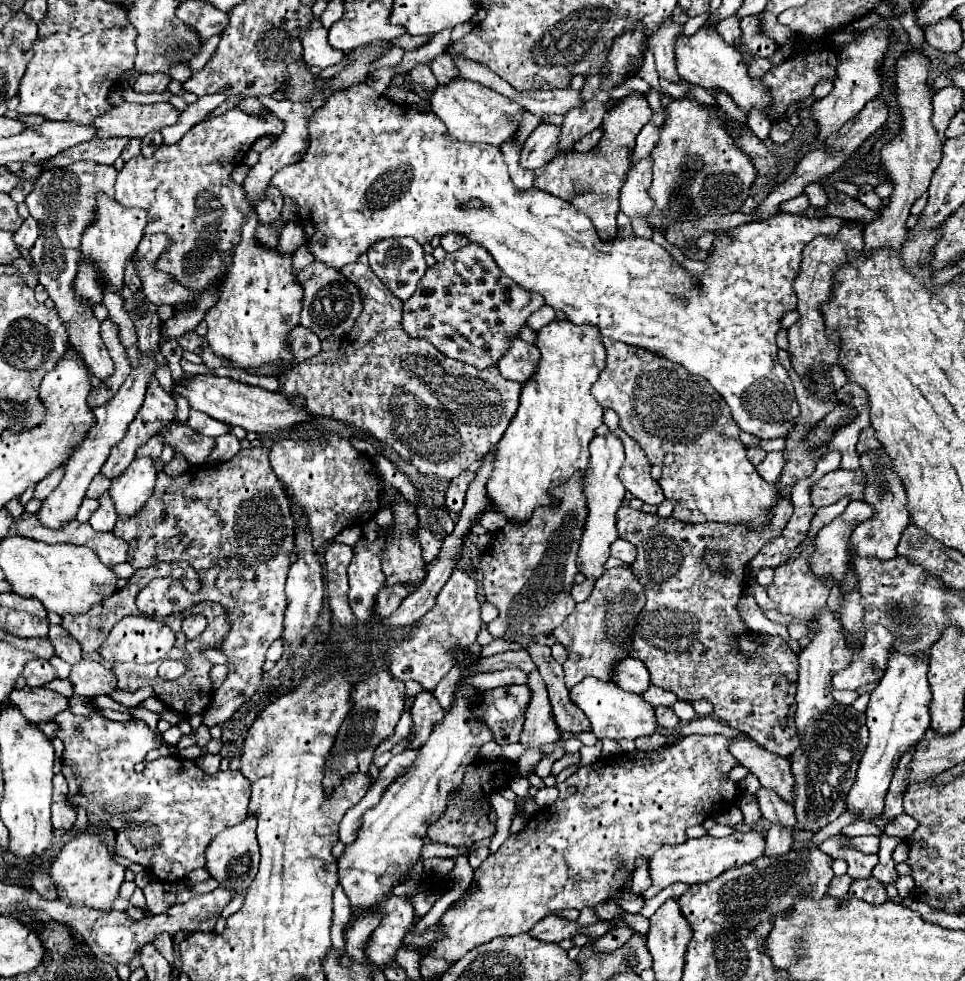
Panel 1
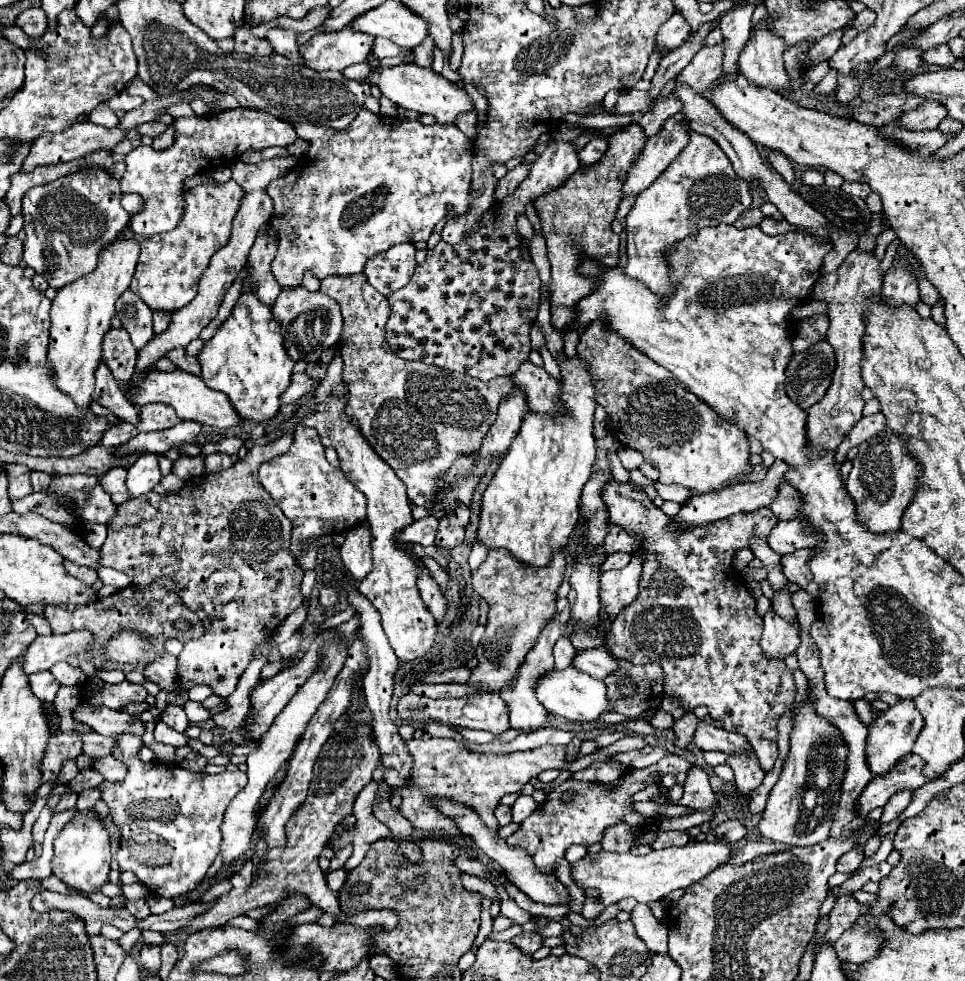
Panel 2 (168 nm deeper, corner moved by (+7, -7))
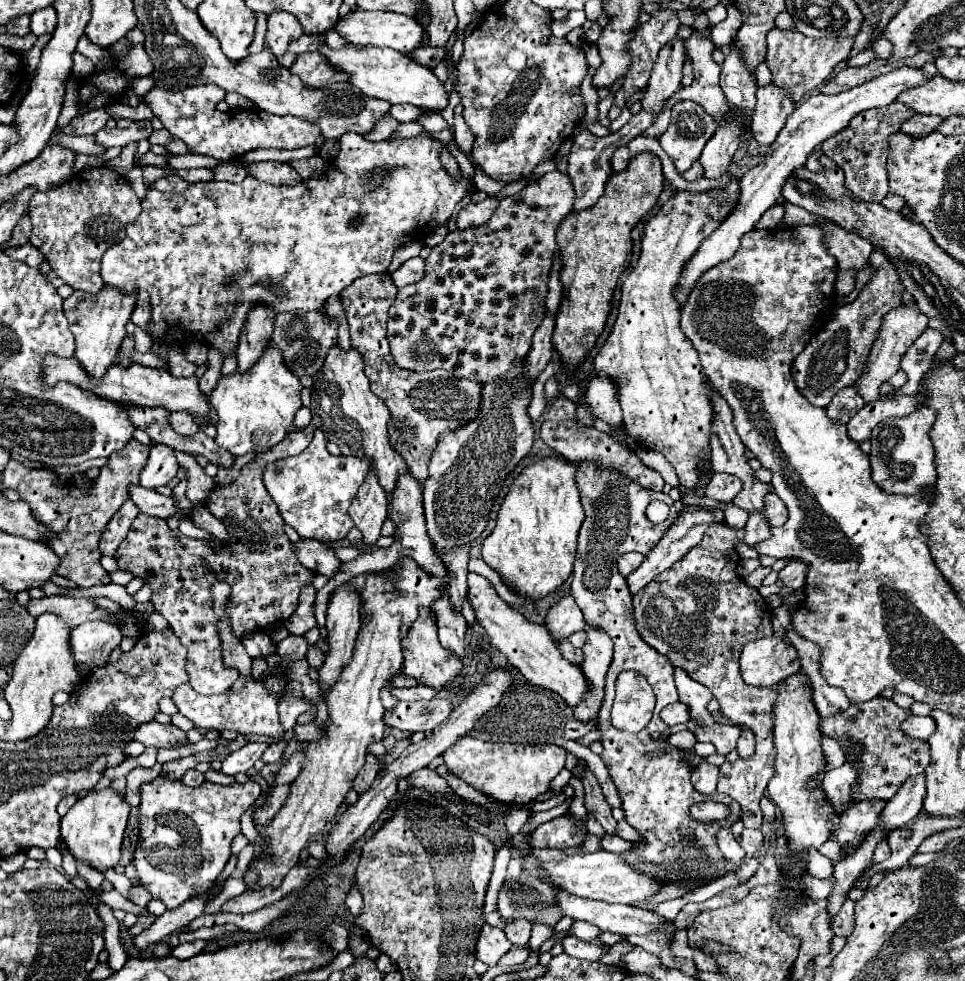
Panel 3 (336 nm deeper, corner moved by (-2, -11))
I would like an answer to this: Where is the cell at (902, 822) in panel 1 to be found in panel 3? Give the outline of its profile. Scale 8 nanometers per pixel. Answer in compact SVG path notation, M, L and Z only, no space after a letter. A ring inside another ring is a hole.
M877 695L871 701L865 701L861 705L849 705L845 711L839 711L835 715L829 715L829 717L821 719L821 725L819 725L821 733L827 735L827 737L831 737L831 739L835 739L841 745L841 749L845 751L847 761L853 763L853 767L857 769L857 781L855 781L853 793L851 793L853 801L863 801L872 798L889 800L895 795L893 794L893 786L900 786L911 775L923 773L925 767L929 765L929 761L931 761L931 757L929 757L929 743L927 741L913 739L913 737L905 735L903 729L901 729L901 723L909 715L911 715L911 709L901 709L901 707L897 707L893 703L893 699L887 699L883 695ZM853 743L859 743L861 745L861 755L851 755L847 751L847 747L853 745Z

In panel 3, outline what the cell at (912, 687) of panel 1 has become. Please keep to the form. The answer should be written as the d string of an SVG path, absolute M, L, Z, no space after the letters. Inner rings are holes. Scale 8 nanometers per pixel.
M911 715L909 719L903 721L901 727L905 729L905 733L909 733L909 737L917 737L921 741L927 741L929 735L933 735L933 731L935 731L935 721L933 721L933 717Z

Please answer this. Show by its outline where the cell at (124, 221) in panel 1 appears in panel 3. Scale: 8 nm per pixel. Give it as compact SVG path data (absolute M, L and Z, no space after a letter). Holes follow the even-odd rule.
M105 285L97 297L91 293L73 293L63 301L63 311L69 321L69 329L75 337L75 357L81 361L85 371L97 379L103 377L109 365L115 363L115 355L121 347L121 341L125 337L125 325L131 317L133 305L135 305L135 293L127 293L121 289L115 289L113 285Z

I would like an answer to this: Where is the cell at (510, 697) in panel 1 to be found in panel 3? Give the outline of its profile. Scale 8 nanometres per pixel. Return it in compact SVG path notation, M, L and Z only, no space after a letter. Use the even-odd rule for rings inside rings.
M431 699L431 701L413 701L413 703L397 703L393 709L387 709L383 715L385 725L395 727L399 731L409 731L409 733L429 733L449 717L453 705L451 701L443 699Z

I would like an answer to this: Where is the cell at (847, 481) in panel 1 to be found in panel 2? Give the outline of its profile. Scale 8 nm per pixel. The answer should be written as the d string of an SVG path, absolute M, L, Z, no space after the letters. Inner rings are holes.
M782 483L778 489L778 497L772 501L770 509L776 513L778 519L792 519L800 513L800 505L802 505L802 495L796 487L792 487L790 483Z

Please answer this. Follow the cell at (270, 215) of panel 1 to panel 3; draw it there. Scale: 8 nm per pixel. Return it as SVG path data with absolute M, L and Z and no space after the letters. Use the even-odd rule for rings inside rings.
M253 309L253 313L249 313L237 349L237 365L241 373L249 371L263 355L273 335L273 321L275 313L269 313L269 309Z

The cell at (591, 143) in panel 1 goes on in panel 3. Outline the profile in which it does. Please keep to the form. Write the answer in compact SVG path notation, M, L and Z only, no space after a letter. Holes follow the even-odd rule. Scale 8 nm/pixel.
M621 147L621 149L617 149L617 153L613 155L613 171L625 171L627 169L627 165L629 165L629 161L631 161L631 153L629 153L629 149L627 147Z

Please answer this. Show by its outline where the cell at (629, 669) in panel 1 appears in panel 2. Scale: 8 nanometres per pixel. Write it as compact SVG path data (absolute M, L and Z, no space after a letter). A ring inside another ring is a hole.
M590 649L590 651L578 651L574 655L576 669L588 673L590 677L604 681L608 675L614 675L618 671L618 661L606 653L606 649Z

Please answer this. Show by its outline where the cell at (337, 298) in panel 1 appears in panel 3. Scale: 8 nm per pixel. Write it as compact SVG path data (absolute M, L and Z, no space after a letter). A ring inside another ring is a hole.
M321 311L277 313L275 315L275 331L273 331L271 341L281 351L283 363L287 365L287 369L293 375L297 375L297 377L311 375L313 377L321 369L327 351L337 343L337 321L331 319L331 325L325 325Z

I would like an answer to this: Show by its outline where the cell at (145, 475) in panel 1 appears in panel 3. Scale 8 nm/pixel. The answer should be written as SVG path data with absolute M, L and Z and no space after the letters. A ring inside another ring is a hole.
M153 445L147 465L141 471L141 485L145 489L155 489L167 485L179 471L175 451L165 445Z

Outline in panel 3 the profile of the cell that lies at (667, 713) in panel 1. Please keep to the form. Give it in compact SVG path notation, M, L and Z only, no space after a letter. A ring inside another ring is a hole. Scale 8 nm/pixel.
M675 701L675 703L671 703L671 705L667 705L663 711L661 711L661 715L659 715L667 725L679 725L679 723L685 723L685 721L689 721L689 709L687 709L687 705L685 703L681 703L681 701Z

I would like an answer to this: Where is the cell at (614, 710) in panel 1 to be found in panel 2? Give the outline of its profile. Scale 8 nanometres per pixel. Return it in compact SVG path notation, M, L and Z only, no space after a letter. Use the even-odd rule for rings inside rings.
M568 667L564 671L552 671L548 673L538 689L536 689L536 695L540 699L540 703L554 715L558 717L564 717L568 721L598 721L604 713L610 713L612 711L612 705L610 705L610 699L606 695L606 685L602 681L596 681L592 677L588 677L586 673L580 673L576 667Z

